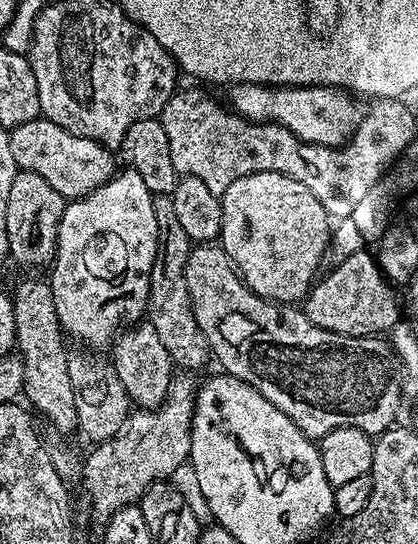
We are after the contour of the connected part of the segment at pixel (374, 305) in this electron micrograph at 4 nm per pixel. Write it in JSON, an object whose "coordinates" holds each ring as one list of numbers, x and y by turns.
{"coordinates":[[369,251,352,254,329,271,311,287,304,301,306,317,316,326,341,336,376,336,389,333,399,323,395,285,386,279]]}

